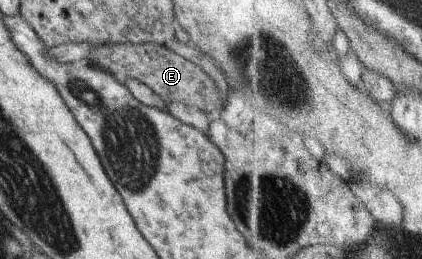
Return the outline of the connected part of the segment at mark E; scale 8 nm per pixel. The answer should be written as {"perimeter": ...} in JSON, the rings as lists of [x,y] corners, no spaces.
{"perimeter":[[[123,42],[104,50],[94,50],[88,58],[90,64],[102,67],[117,77],[117,80],[135,78],[152,88],[166,104],[179,102],[198,108],[210,116],[215,116],[227,105],[221,100],[217,84],[200,67],[163,45],[144,45]]]}

